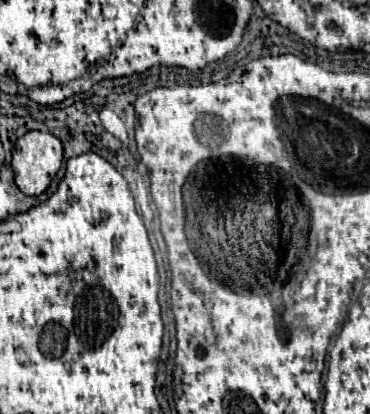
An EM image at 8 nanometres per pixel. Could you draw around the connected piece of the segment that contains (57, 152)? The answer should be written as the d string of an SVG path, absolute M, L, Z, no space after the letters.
M30 130L12 148L14 182L20 192L40 196L62 164L62 142L50 132Z

